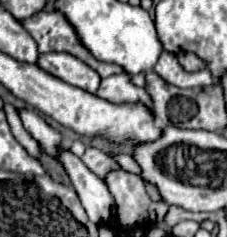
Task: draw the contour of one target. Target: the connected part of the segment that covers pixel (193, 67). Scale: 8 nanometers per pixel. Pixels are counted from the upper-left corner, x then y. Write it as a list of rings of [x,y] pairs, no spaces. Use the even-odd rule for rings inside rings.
[[[180,52],[180,54],[178,54],[178,60],[180,60],[180,66],[182,66],[186,72],[198,72],[198,70],[206,68],[204,60],[198,58],[194,52]]]

